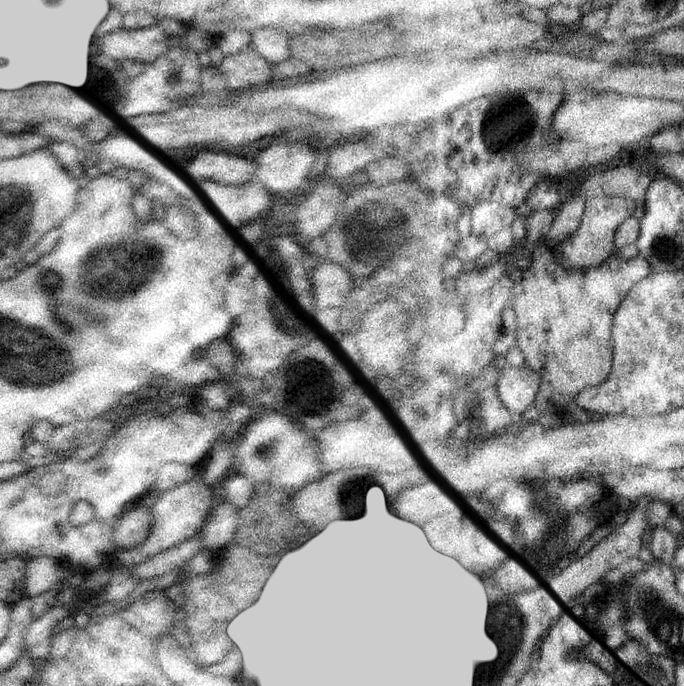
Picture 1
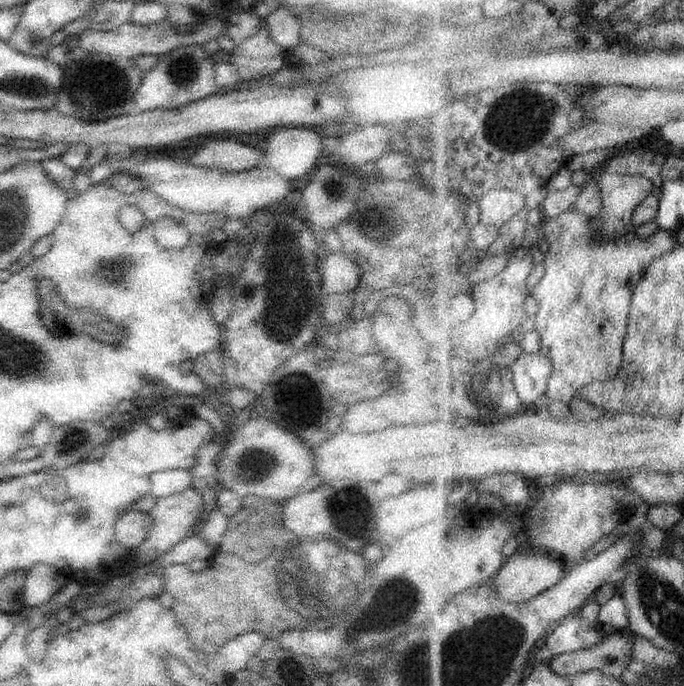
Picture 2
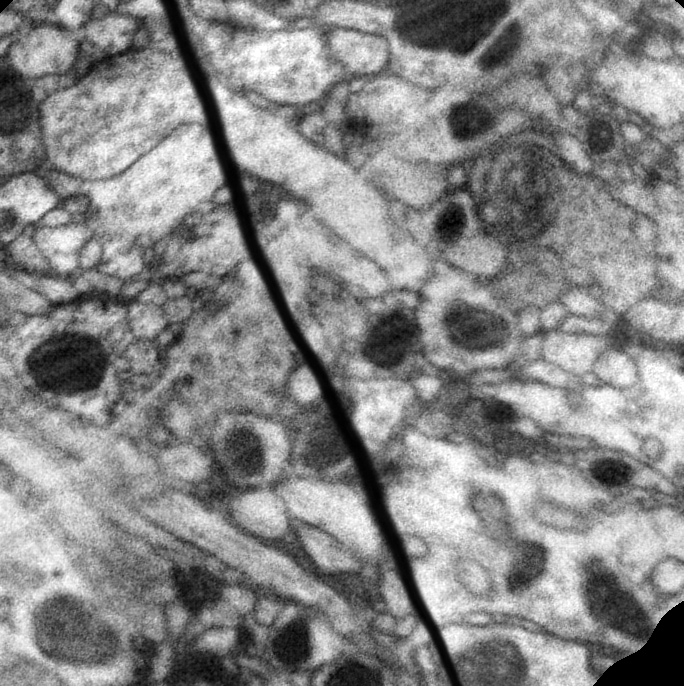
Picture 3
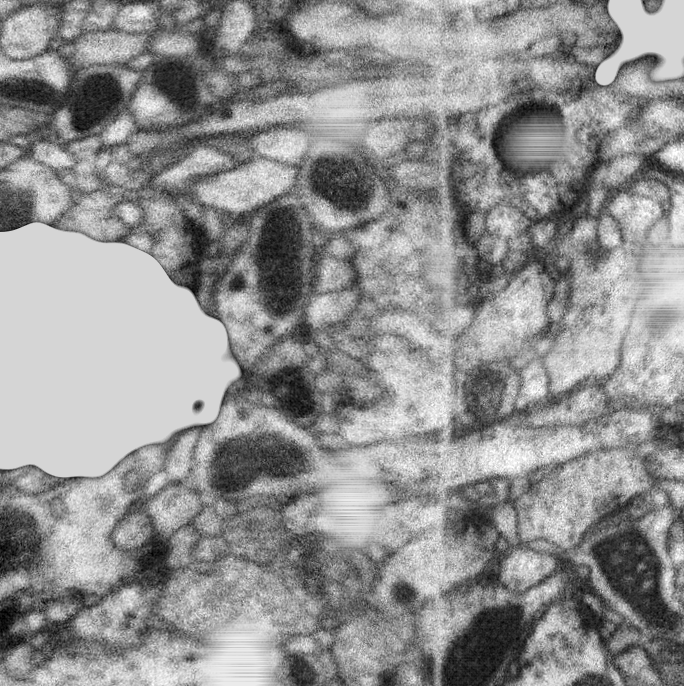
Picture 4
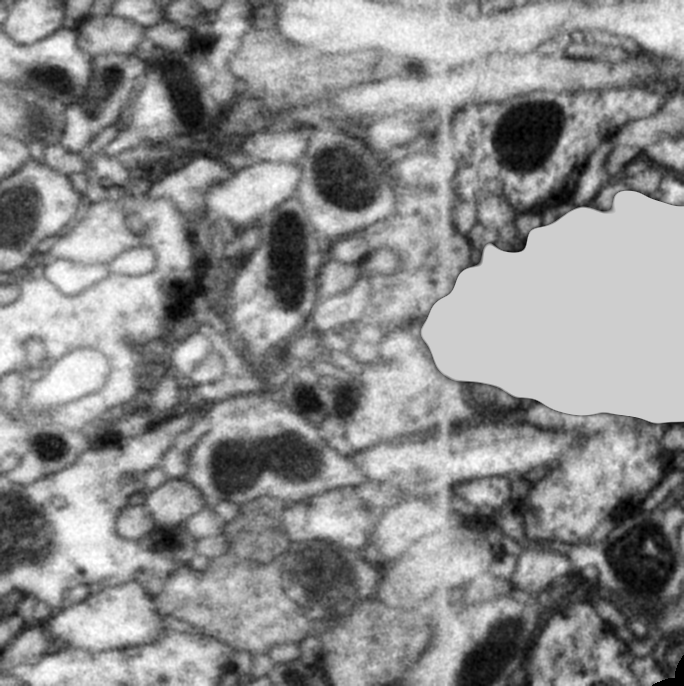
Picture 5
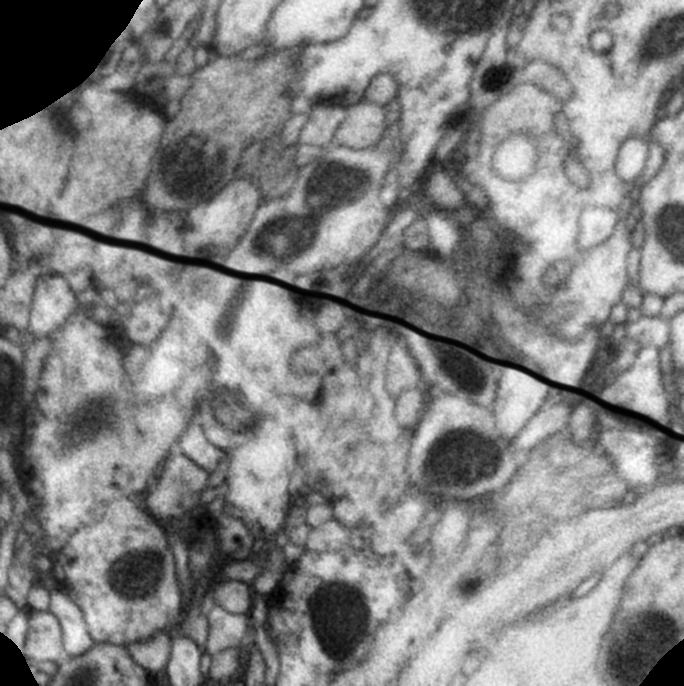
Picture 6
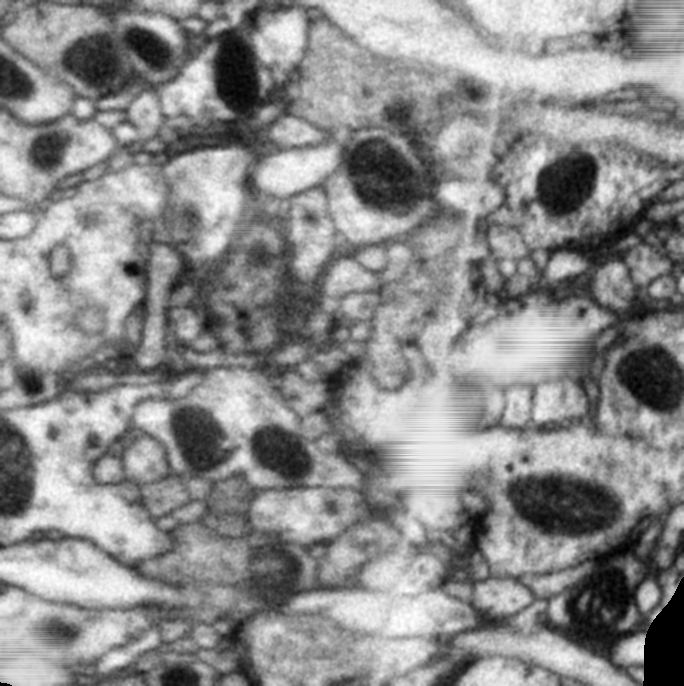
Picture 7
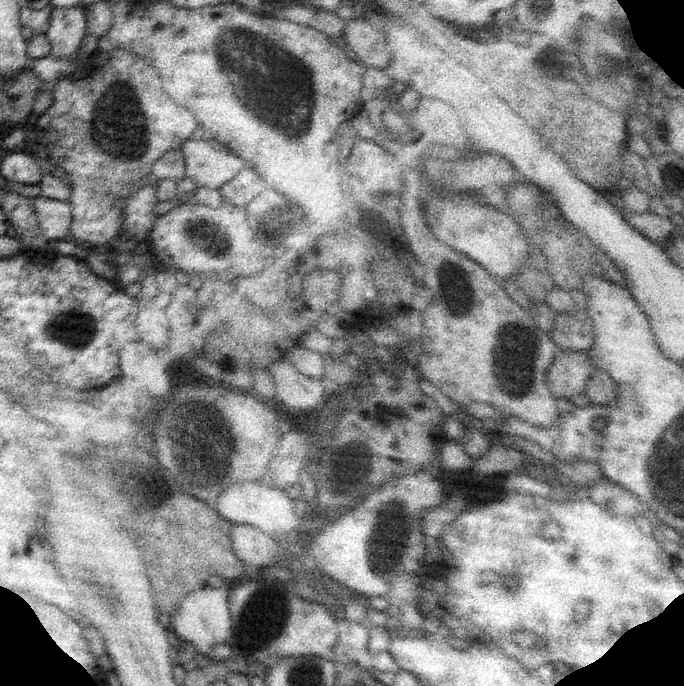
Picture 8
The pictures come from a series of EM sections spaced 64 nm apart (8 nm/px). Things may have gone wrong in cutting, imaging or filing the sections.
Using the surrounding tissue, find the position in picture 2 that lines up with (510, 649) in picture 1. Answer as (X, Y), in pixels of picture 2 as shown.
(499, 662)

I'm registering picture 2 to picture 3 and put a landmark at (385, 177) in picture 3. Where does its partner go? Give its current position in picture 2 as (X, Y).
(423, 500)

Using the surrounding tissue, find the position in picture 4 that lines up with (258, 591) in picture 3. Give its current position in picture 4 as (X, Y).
(242, 89)

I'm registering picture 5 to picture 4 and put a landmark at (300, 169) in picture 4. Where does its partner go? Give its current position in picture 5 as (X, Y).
(301, 173)

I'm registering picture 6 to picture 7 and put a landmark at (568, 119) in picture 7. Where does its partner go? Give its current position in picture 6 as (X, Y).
(388, 655)

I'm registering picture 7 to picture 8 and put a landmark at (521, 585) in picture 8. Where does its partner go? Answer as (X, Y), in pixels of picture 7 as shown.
(52, 264)

